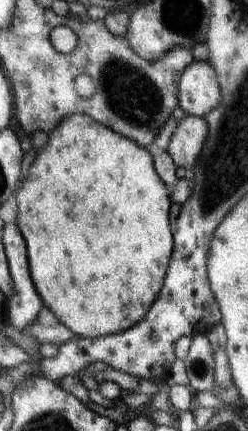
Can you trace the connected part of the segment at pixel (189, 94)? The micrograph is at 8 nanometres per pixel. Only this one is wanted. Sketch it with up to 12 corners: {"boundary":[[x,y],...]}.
{"boundary":[[194,61],[178,85],[180,113],[206,116],[222,102],[209,62]]}

